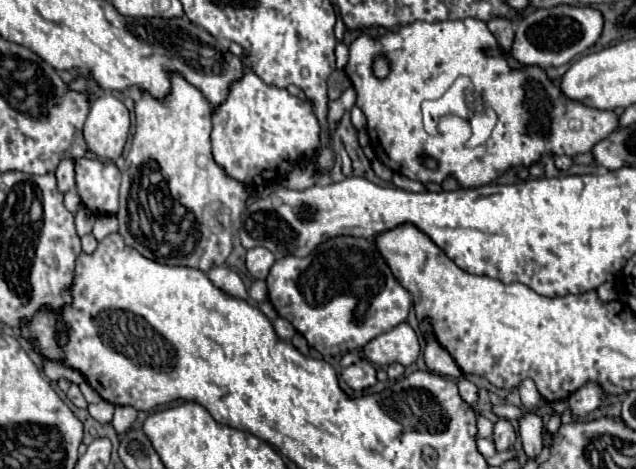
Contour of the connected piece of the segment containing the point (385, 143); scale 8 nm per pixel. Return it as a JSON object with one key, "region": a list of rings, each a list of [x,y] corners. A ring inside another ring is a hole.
{"region":[[[476,18],[432,24],[414,22],[400,26],[398,30],[390,30],[376,40],[360,36],[350,46],[350,60],[344,70],[358,92],[356,106],[366,114],[370,146],[374,148],[378,160],[392,172],[420,180],[422,184],[440,184],[446,176],[454,176],[462,188],[486,186],[508,168],[532,166],[546,152],[566,156],[590,152],[594,144],[618,128],[616,112],[570,102],[558,86],[552,84],[544,70],[512,70],[500,54],[500,46],[492,32]],[[378,54],[390,58],[390,74],[384,80],[378,80],[372,74],[372,62]],[[458,76],[470,76],[484,102],[498,114],[498,124],[484,146],[468,148],[464,146],[464,140],[456,138],[460,134],[454,134],[454,140],[446,142],[438,134],[432,136],[424,132],[420,104],[424,100],[440,98]],[[402,122],[406,122],[406,126],[402,126]],[[422,156],[438,160],[438,168],[424,168]]]}

